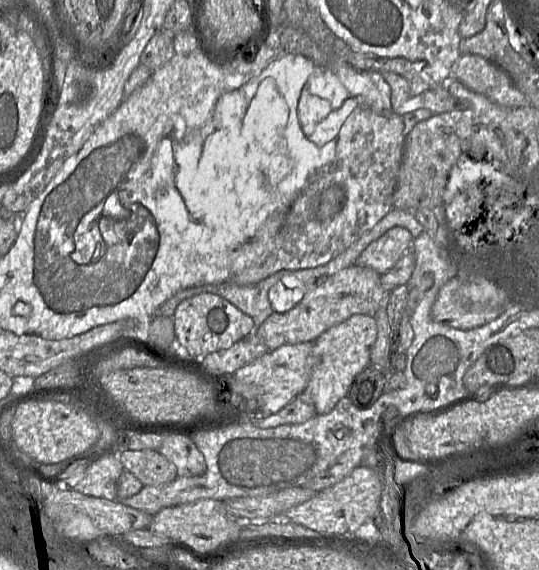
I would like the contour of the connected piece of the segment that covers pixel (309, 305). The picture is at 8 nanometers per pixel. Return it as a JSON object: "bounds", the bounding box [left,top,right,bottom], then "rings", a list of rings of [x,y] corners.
{"bounds":[254,265,387,350],"rings":[[[352,265],[345,268],[336,275],[332,275],[322,281],[319,285],[307,291],[301,301],[292,309],[286,312],[274,312],[260,325],[254,329],[254,334],[264,343],[269,350],[274,350],[287,345],[296,345],[300,343],[313,342],[323,332],[329,328],[349,319],[353,315],[371,315],[374,316],[381,310],[386,303],[387,292],[380,282],[381,275],[371,269]]]}

